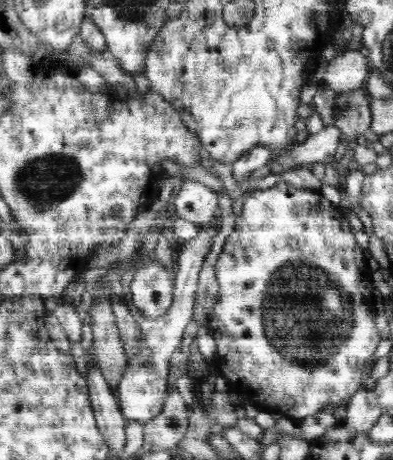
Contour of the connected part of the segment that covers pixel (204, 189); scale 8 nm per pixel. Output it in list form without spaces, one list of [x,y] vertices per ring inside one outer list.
[[[185,180],[180,193],[174,199],[176,214],[199,228],[218,215],[220,211],[218,197],[219,195],[203,183]]]

